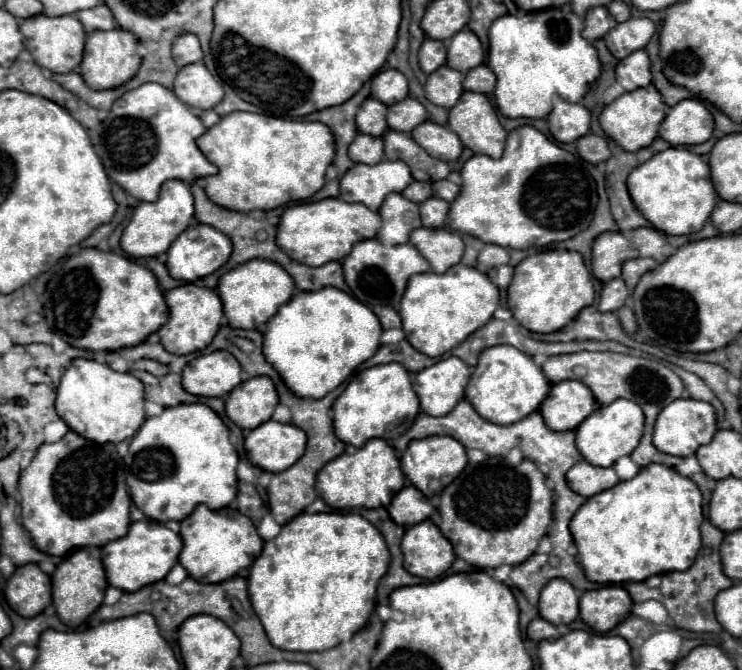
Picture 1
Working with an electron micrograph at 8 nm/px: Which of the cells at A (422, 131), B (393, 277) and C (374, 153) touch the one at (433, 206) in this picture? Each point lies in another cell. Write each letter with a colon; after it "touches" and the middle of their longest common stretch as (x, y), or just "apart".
A: apart
B: apart
C: apart

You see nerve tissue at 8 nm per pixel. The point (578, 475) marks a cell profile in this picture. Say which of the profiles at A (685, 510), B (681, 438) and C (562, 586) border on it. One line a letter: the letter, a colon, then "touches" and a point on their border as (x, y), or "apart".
A: touches (603, 490)
B: apart
C: apart

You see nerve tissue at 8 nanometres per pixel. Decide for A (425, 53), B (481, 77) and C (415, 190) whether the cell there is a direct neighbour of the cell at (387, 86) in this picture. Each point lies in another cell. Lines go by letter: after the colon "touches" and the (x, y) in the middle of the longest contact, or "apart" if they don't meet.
A: apart
B: apart
C: apart

